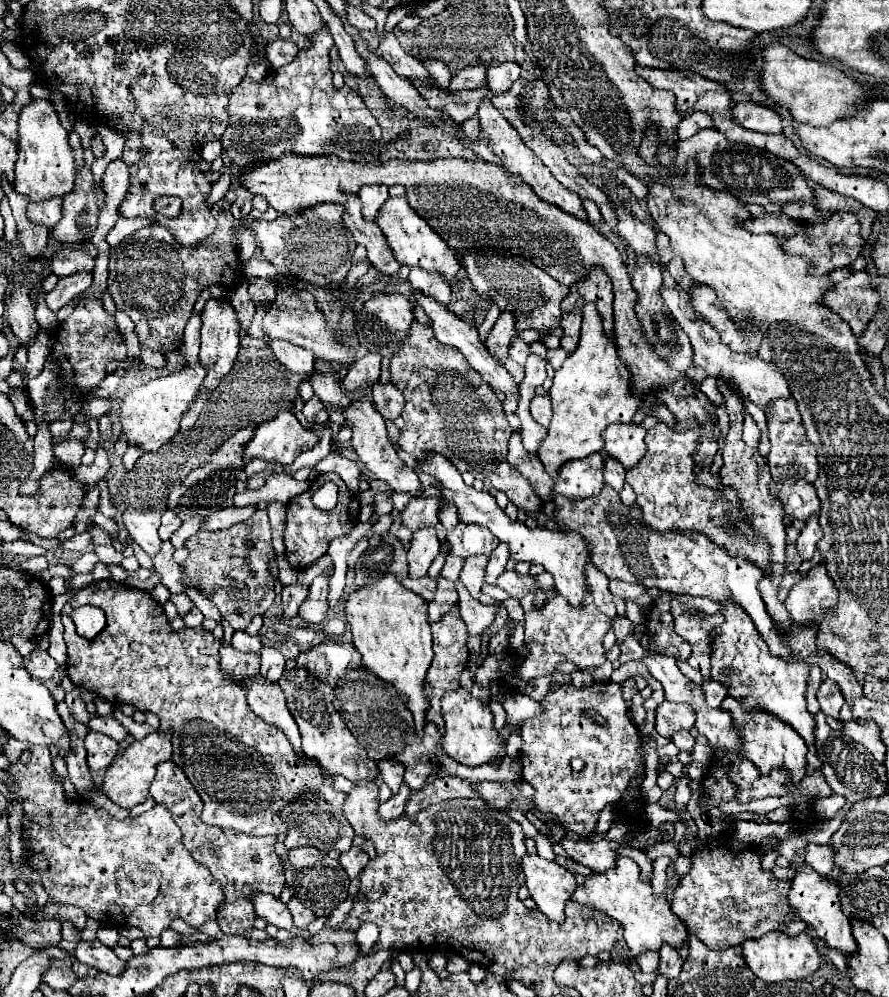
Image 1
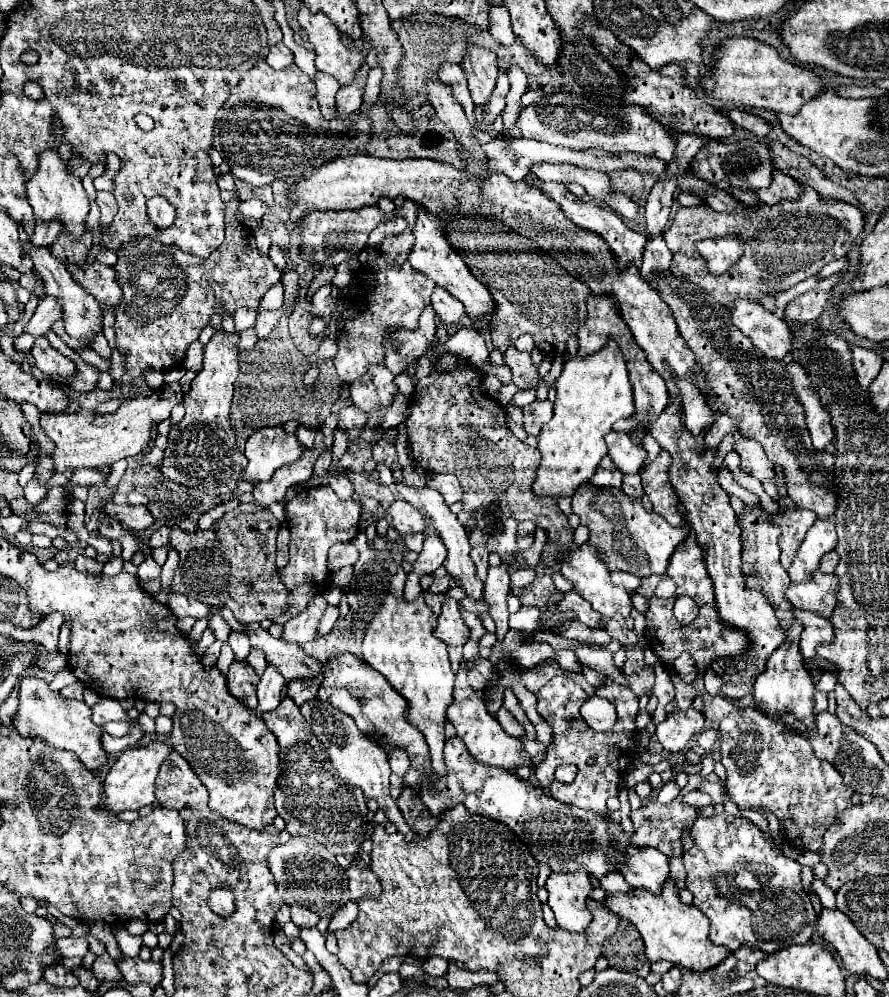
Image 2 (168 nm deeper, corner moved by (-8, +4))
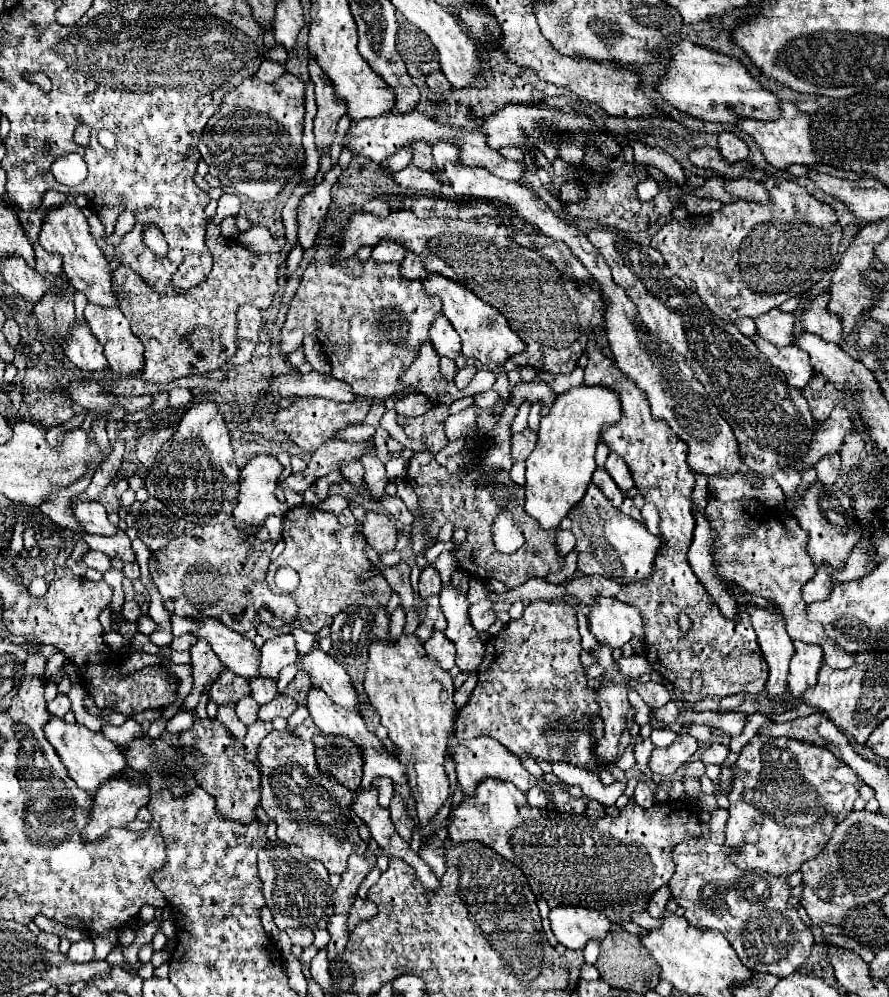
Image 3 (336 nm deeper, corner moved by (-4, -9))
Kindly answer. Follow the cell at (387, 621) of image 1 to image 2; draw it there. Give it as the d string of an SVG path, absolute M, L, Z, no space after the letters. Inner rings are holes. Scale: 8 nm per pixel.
M386 596L372 622L366 628L362 642L362 658L374 670L378 670L390 686L408 700L406 720L412 722L426 738L430 748L432 772L442 778L446 776L446 766L442 760L444 750L444 722L446 708L452 704L454 696L454 672L448 662L448 646L434 636L436 616L426 606L424 598L416 598L414 602L406 602L404 598Z

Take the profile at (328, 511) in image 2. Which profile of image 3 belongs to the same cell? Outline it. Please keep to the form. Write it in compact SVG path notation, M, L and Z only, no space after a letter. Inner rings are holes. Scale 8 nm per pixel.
M300 505L294 509L288 509L284 519L284 533L282 539L286 543L286 549L278 559L274 559L268 567L268 583L272 587L274 573L280 567L292 567L300 575L300 585L292 593L292 599L298 603L298 615L292 627L304 629L308 633L318 633L324 625L332 625L332 619L352 605L354 599L358 599L358 591L362 593L374 593L380 605L386 605L392 593L392 587L384 577L374 577L372 587L368 585L356 585L356 577L362 571L372 569L372 563L364 557L364 537L358 531L359 522L354 525L342 526L338 523L336 515L322 511L312 505Z

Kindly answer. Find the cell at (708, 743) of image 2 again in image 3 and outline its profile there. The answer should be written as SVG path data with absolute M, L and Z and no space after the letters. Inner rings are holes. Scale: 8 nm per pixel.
M712 743L712 745L704 747L704 751L702 751L702 755L700 755L700 761L702 761L704 765L710 765L710 763L722 765L726 757L728 757L728 747L726 747L726 745L720 745L720 743Z

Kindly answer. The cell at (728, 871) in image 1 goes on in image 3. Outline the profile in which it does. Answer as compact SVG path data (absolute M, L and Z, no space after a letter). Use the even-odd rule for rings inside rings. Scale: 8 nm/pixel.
M716 809L710 813L708 837L682 841L674 849L676 873L668 883L672 897L686 909L684 915L694 927L720 931L750 971L786 977L808 959L814 935L798 911L788 905L792 891L788 877L758 869L738 869L728 859L732 851L734 849L724 843L722 809Z

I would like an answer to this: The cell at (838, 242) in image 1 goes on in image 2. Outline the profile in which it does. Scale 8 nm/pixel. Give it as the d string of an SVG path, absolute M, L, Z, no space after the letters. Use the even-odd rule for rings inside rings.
M800 184L800 188L802 192L794 200L782 200L782 204L774 206L762 202L748 206L748 216L714 212L712 208L706 208L706 204L692 208L680 206L664 232L664 240L672 252L670 270L674 276L704 286L718 304L730 308L738 296L746 296L754 302L762 302L764 296L776 296L820 272L828 262L832 262L832 258L846 256L850 246L858 242L864 228L862 210L838 198L822 198L806 184ZM728 234L744 240L744 254L738 264L730 268L730 272L714 276L706 272L706 262L698 254L696 242Z

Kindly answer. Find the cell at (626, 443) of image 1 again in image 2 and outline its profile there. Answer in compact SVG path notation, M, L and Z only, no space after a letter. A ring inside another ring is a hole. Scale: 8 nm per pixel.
M612 430L610 434L606 434L606 444L608 444L608 456L624 474L638 474L646 458L646 450L634 444L628 432Z

